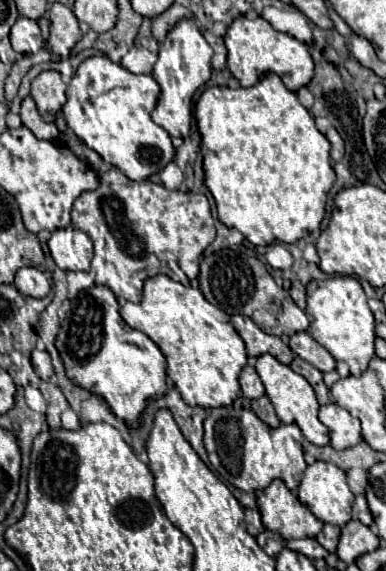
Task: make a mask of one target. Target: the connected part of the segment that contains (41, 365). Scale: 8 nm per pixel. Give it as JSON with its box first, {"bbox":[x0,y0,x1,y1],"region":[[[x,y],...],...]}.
{"bbox":[32,350,54,380],"region":[[[34,350],[34,352],[32,352],[32,364],[34,364],[36,374],[38,374],[42,380],[50,380],[50,378],[54,376],[54,370],[52,370],[52,362],[50,362],[48,352]]]}

